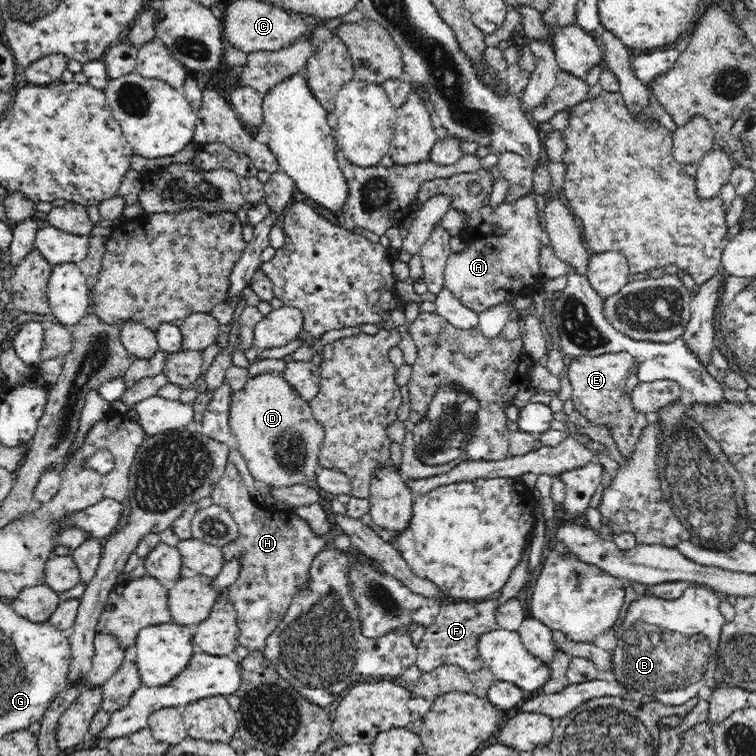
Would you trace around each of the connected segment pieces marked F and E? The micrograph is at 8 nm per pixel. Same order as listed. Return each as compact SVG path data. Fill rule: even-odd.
M528 556L514 570L510 581L500 590L500 597L494 602L485 600L468 602L459 600L456 603L441 604L441 610L436 621L426 628L426 634L417 644L417 667L420 672L430 672L444 665L456 665L471 674L480 670L484 664L478 654L478 638L486 632L499 630L501 627L496 619L498 606L515 599L526 583L528 576Z
M628 352L600 356L572 357L565 371L565 378L572 387L573 410L580 412L594 426L607 428L616 448L627 459L634 454L636 444L652 417L634 407L631 395L625 394L630 372L637 368L636 360Z

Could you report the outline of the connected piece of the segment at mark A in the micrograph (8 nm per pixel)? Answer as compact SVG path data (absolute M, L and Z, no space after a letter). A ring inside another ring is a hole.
M482 167L475 172L454 174L449 177L436 177L422 182L416 201L420 208L436 194L447 196L449 210L464 213L466 226L459 237L466 246L450 256L444 274L444 286L458 300L477 315L494 306L514 304L518 296L533 297L543 290L546 278L540 268L540 252L550 245L550 237L541 222L533 191L518 199L506 200L497 207L490 204L490 194L494 188L494 175L489 168ZM478 180L484 186L484 196L476 198L468 194L468 182Z

